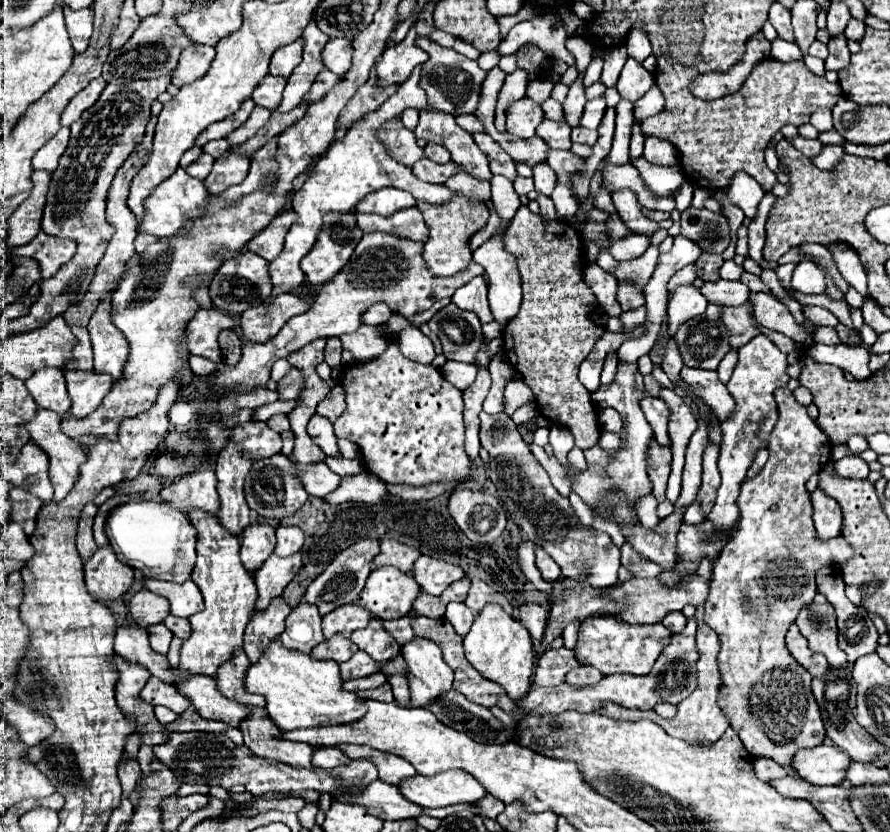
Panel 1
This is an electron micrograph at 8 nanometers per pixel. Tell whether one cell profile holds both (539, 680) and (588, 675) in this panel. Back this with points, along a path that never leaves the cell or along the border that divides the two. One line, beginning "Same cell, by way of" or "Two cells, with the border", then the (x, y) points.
Two cells, with the border (566, 683), (566, 677), (569, 675), (569, 672), (572, 672), (575, 668), (578, 668), (582, 665)

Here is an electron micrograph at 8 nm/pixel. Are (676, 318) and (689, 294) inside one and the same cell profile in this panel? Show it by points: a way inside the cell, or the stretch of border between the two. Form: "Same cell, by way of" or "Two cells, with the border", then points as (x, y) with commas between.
Same cell, by way of (679, 306)

